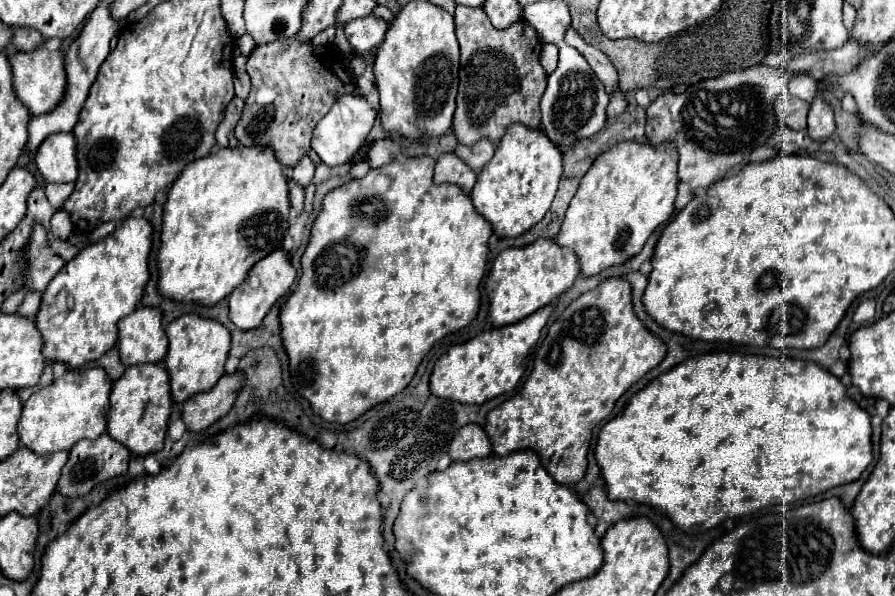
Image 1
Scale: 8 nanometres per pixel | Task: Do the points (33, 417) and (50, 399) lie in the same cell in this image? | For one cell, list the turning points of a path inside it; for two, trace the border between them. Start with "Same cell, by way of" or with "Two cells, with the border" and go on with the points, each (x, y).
Same cell, by way of (40, 404)

